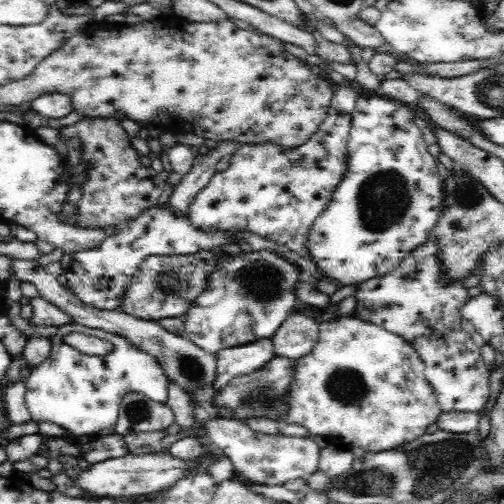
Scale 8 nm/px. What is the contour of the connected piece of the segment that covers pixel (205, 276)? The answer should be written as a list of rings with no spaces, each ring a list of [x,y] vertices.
[[[197,252],[196,255],[148,256],[139,266],[126,292],[121,307],[125,314],[144,320],[184,317],[191,305],[206,290],[211,275],[219,262],[213,252]]]

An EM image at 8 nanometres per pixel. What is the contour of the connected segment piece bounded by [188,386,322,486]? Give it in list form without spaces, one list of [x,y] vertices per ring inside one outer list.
[[[204,386],[200,390],[188,392],[196,397],[196,420],[203,422],[209,438],[212,438],[220,450],[230,460],[235,476],[243,478],[252,484],[264,486],[284,486],[290,480],[302,479],[312,475],[320,468],[321,448],[311,436],[286,436],[254,431],[242,422],[220,417],[217,409],[211,406],[211,400],[216,390],[212,386]]]

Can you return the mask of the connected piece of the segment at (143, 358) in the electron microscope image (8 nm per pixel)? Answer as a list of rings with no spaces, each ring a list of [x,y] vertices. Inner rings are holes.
[[[69,322],[60,325],[50,339],[48,360],[44,360],[25,380],[25,403],[32,420],[52,422],[72,434],[85,434],[93,439],[116,433],[119,406],[126,394],[142,394],[152,402],[166,405],[171,382],[162,366],[154,355],[138,348],[125,336]],[[70,332],[110,340],[115,349],[106,357],[80,353],[64,341],[64,336]]]

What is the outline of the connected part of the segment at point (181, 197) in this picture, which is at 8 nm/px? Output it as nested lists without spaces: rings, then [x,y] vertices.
[[[219,142],[217,151],[210,151],[207,155],[198,155],[194,166],[188,174],[184,174],[180,182],[172,189],[167,207],[174,216],[185,216],[194,197],[202,190],[216,172],[214,167],[222,156],[233,154],[239,147],[237,142]]]

